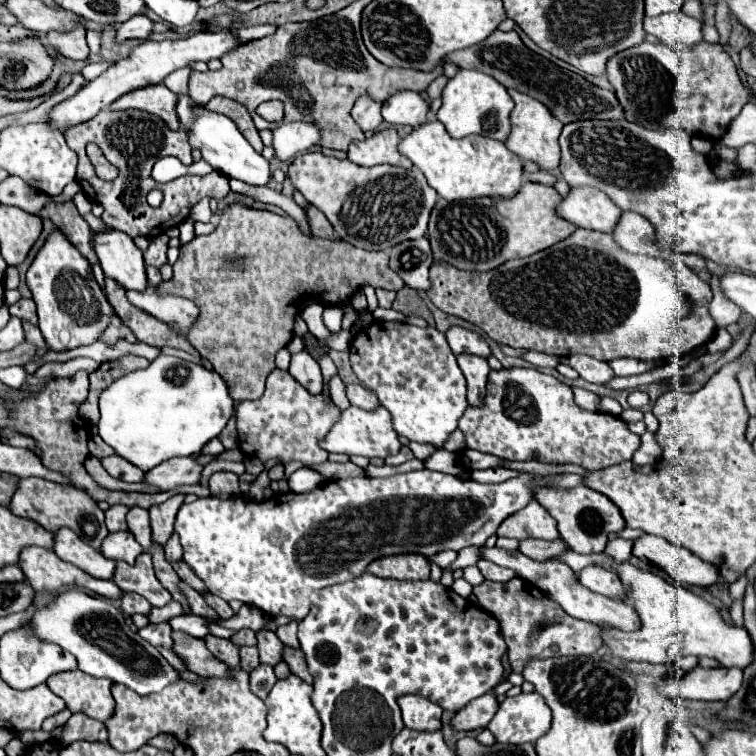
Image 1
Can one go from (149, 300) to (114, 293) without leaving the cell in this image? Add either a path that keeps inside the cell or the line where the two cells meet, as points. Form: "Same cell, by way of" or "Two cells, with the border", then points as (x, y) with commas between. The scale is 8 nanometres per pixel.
Two cells, with the border (125, 290), (126, 297), (132, 305), (171, 326)

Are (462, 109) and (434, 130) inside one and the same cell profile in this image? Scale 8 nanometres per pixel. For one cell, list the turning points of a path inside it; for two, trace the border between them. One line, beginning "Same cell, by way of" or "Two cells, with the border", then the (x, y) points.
Two cells, with the border (437, 118), (444, 123), (448, 133), (456, 139), (461, 139), (471, 134), (480, 134), (490, 139), (505, 142)

